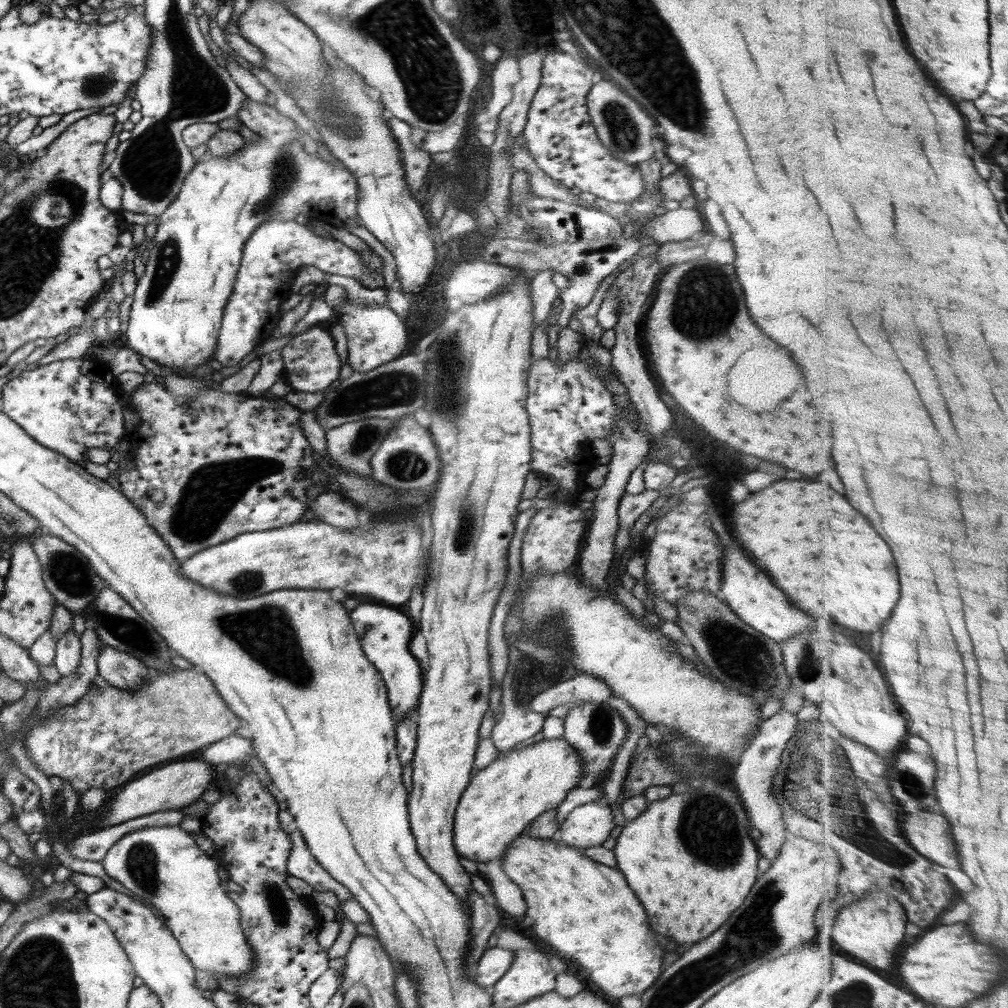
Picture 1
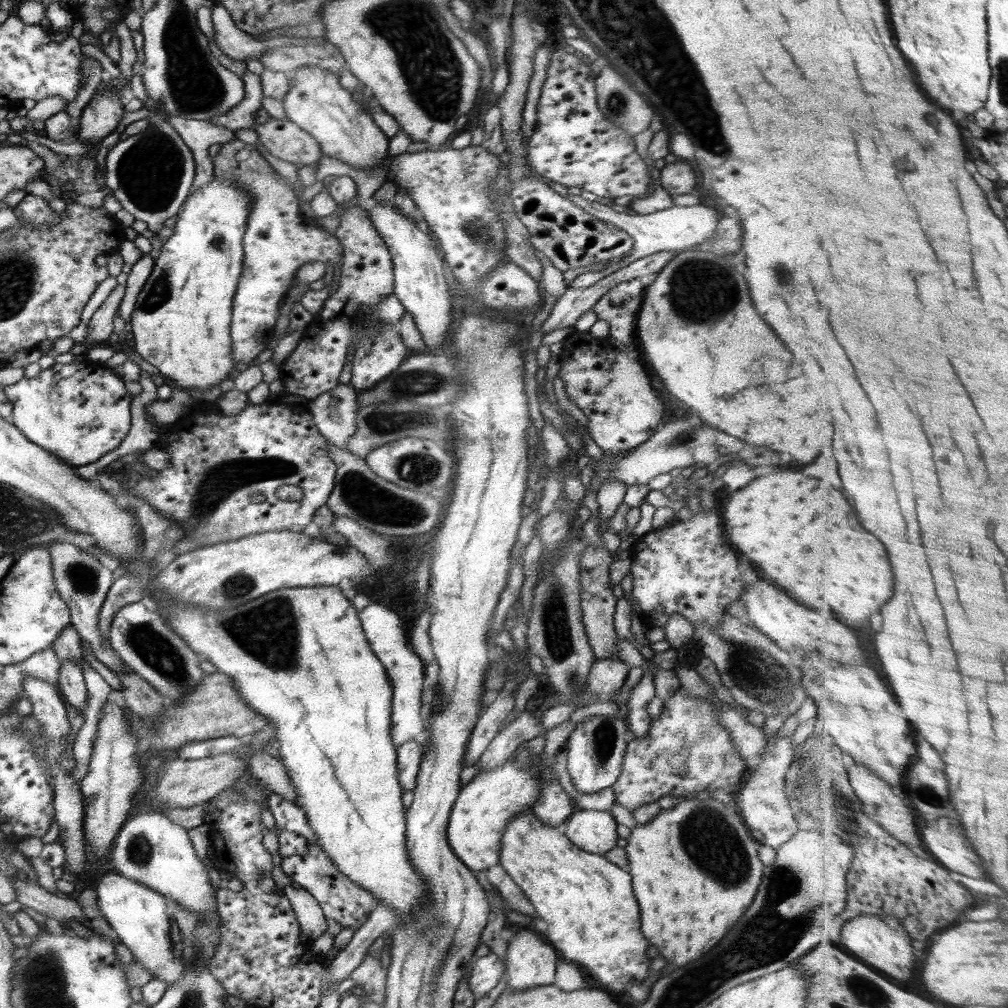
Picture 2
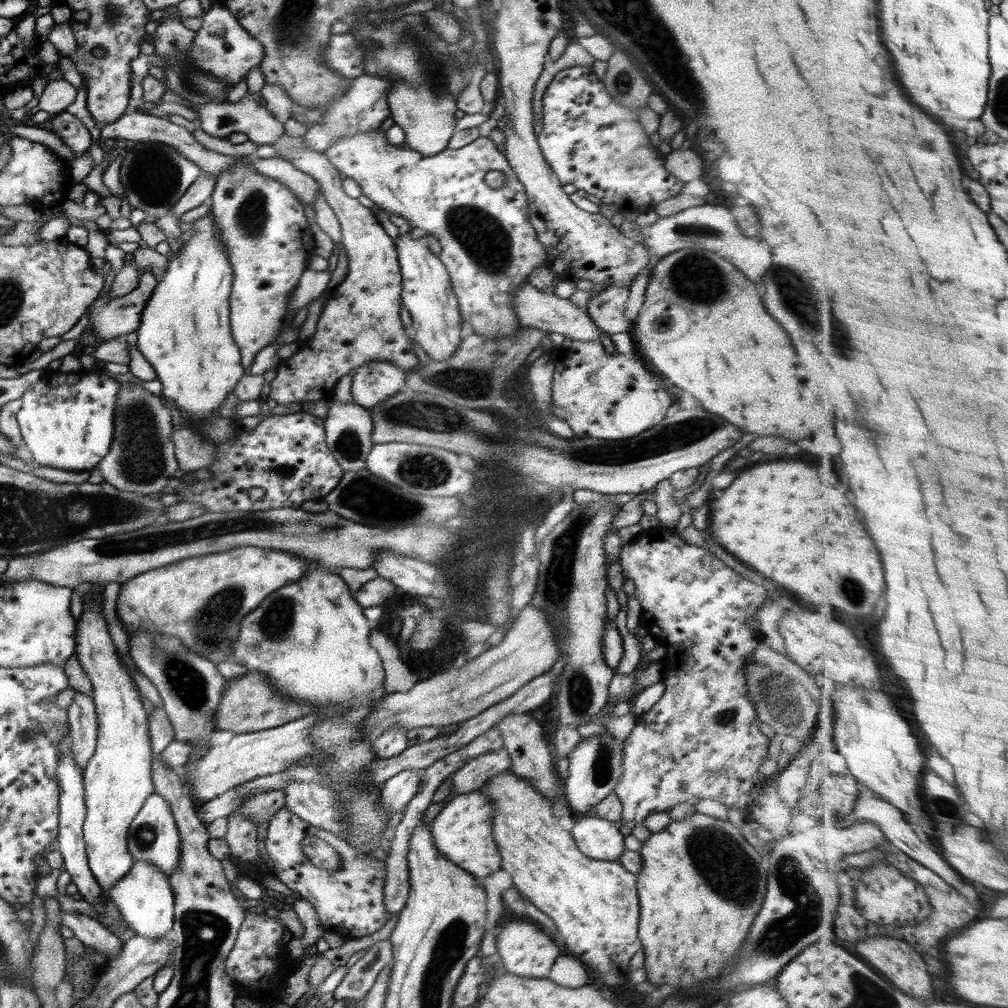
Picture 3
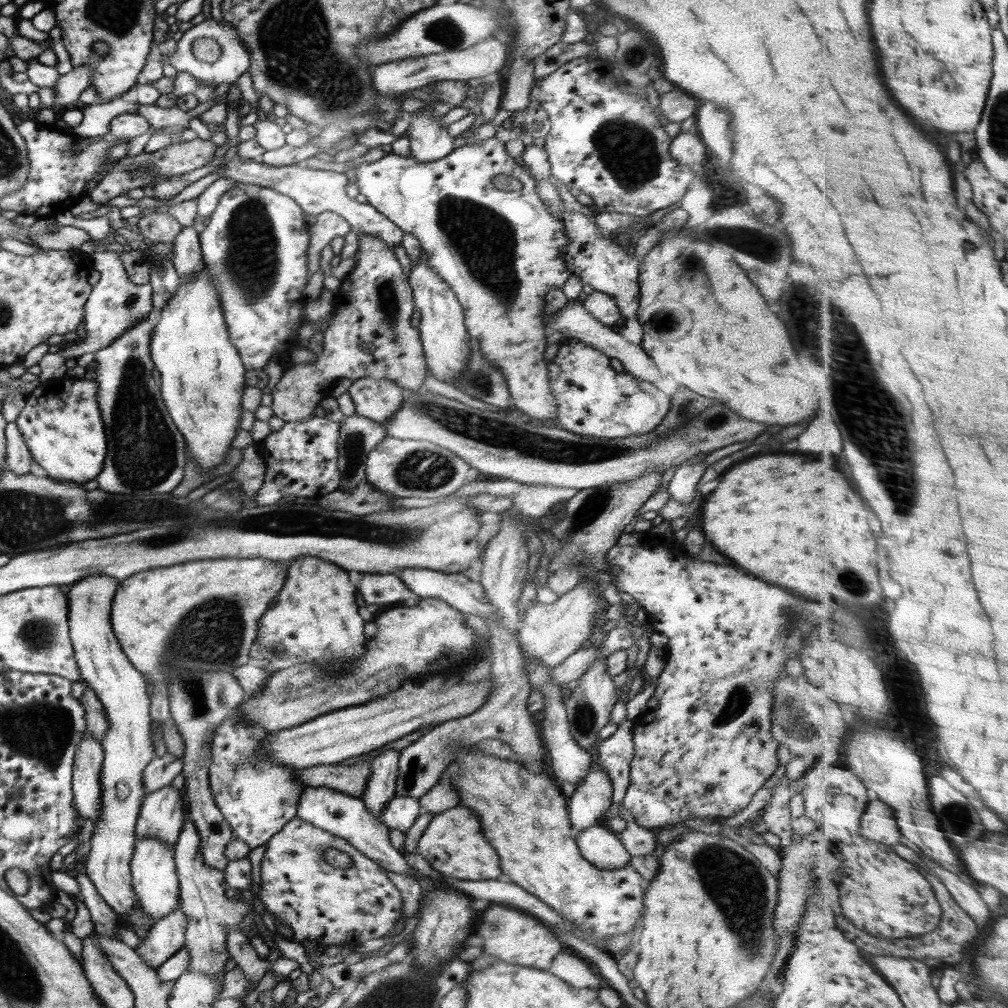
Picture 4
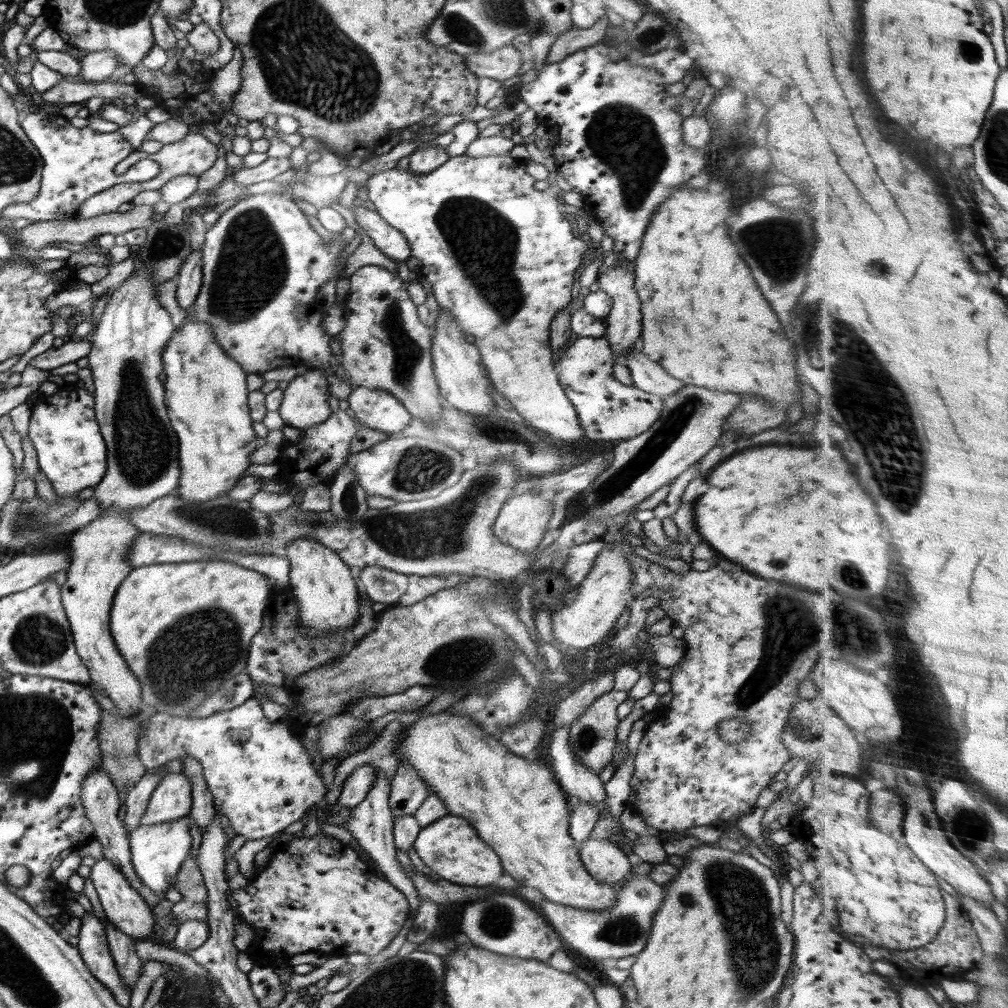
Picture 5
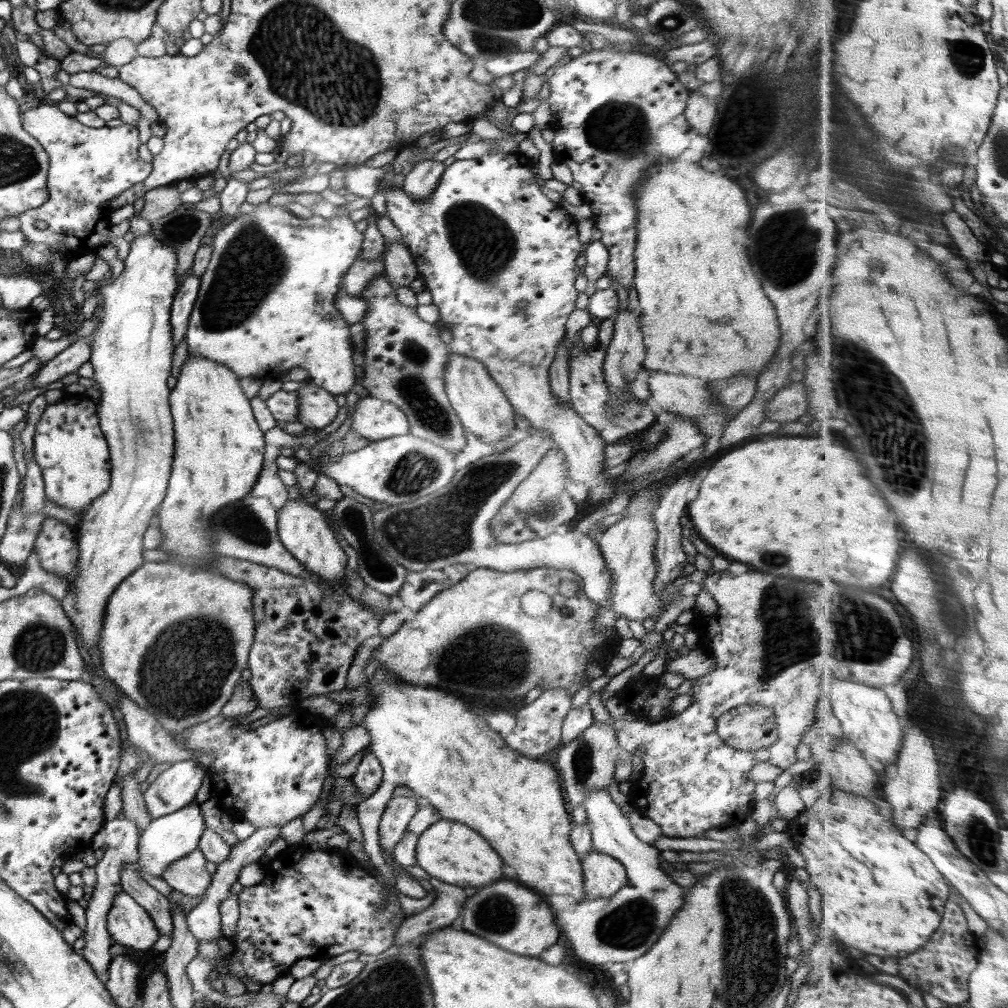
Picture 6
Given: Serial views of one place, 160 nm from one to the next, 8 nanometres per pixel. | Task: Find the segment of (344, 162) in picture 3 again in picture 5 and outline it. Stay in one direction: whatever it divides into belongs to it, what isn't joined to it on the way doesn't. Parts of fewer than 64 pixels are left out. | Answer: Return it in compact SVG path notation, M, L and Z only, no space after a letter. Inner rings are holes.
M452 150L450 159L444 162L442 166L432 170L428 174L414 174L406 169L386 170L378 174L370 175L370 178L364 184L364 197L371 200L376 206L378 214L396 230L404 234L411 248L411 256L418 258L421 262L419 276L426 278L427 282L432 284L432 294L441 308L445 308L457 320L461 326L462 332L466 335L474 336L474 342L478 347L483 360L483 365L487 370L487 376L490 379L491 386L495 388L506 400L509 400L514 406L515 411L524 418L525 423L541 432L548 434L558 443L587 442L584 429L578 420L576 409L566 396L563 386L559 382L558 369L556 362L552 358L552 349L550 346L550 325L554 317L557 316L563 308L572 301L572 286L574 286L574 272L582 262L582 256L590 247L586 241L572 233L571 219L564 214L559 199L551 191L540 191L534 187L534 179L526 172L526 161L518 161L510 155L504 156L484 156L472 158L463 153L456 153Z

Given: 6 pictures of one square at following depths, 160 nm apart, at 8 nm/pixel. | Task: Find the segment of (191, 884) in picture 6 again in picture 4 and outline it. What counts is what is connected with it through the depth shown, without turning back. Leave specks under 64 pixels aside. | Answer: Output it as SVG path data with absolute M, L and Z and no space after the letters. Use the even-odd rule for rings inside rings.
M176 907L169 915L154 920L148 936L135 950L150 968L156 970L180 950L185 942L188 917Z

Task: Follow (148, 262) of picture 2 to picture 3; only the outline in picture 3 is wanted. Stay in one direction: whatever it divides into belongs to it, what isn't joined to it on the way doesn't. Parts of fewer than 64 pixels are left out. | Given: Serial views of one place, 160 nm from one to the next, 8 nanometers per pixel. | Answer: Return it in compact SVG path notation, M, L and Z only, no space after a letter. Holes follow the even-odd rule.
M140 268L139 272L138 286L126 296L108 298L107 293L90 306L88 316L93 324L93 332L103 341L125 336L139 327L142 311L159 283L151 270Z

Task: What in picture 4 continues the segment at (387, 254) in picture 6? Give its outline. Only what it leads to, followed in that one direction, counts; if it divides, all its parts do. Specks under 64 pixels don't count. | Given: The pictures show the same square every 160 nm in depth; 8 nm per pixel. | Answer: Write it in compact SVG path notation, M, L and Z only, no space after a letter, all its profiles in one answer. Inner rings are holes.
M212 157L212 161L206 165L206 170L210 174L218 174L221 178L228 177L236 182L244 184L256 184L264 188L277 190L280 194L288 195L292 200L298 203L298 206L307 212L316 216L321 212L335 212L343 216L351 226L351 238L344 245L341 251L341 258L345 260L357 252L356 240L353 235L359 232L371 234L380 240L383 240L390 248L400 245L404 231L398 228L389 218L386 218L381 212L378 212L368 203L360 203L356 199L350 198L346 192L346 185L349 183L344 173L330 170L313 170L301 167L300 164L290 166L270 167L260 161L251 159L242 159L234 157L230 161L224 161L224 157Z

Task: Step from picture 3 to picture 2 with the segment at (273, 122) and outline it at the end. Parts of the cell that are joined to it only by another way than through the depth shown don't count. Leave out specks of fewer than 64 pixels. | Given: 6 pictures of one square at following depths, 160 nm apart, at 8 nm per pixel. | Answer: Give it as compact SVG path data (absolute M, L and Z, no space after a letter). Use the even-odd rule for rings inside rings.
M246 70L242 80L246 88L244 100L230 108L226 114L212 117L209 120L210 122L233 131L239 128L253 128L256 125L254 116L256 116L256 113L263 113L261 76Z

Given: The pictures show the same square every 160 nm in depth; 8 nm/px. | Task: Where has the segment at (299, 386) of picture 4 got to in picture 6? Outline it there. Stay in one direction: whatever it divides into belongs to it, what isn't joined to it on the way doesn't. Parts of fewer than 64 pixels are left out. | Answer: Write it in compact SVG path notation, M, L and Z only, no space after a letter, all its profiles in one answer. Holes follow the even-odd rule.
M385 273L375 276L371 280L360 300L364 300L367 315L361 322L366 329L365 355L362 357L364 378L362 387L369 395L384 402L392 402L407 416L410 422L410 432L418 438L431 440L439 444L448 452L458 454L466 446L463 424L458 418L454 407L450 404L445 391L445 372L449 363L447 344L440 339L439 330L433 324L422 320L415 311L415 307L404 306L397 300L397 294ZM310 382L296 392L299 394L297 421L308 429L322 429L336 418L339 407L327 390Z

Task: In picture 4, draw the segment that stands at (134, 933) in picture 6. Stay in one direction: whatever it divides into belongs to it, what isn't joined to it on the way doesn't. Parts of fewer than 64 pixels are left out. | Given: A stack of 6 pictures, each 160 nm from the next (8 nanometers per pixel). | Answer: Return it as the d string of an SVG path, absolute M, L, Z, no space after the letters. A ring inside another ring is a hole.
M102 574L86 576L86 578L82 578L80 582L71 586L67 592L67 601L69 636L81 678L100 699L109 722L109 729L102 744L105 757L100 770L101 812L99 812L99 821L94 824L95 827L90 840L92 842L91 849L84 860L86 862L84 868L86 868L85 873L94 883L100 896L114 912L122 917L133 908L137 908L137 904L139 904L137 894L132 886L130 861L133 857L134 843L136 842L135 826L142 801L146 796L144 783L142 783L144 769L156 755L151 738L152 722L154 722L149 713L151 698L148 696L148 690L146 689L145 676L134 668L112 631L111 604L118 583L114 578L102 576Z

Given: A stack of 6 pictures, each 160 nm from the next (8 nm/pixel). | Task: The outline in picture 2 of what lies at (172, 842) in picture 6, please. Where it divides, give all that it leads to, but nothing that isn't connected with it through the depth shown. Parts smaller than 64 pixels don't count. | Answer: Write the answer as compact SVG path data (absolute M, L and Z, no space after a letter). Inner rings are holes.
M116 872L102 876L96 888L98 906L104 918L131 950L134 959L148 969L154 980L162 980L168 988L182 978L183 966L180 957L174 954L170 937L170 919L167 913L167 898L141 882Z

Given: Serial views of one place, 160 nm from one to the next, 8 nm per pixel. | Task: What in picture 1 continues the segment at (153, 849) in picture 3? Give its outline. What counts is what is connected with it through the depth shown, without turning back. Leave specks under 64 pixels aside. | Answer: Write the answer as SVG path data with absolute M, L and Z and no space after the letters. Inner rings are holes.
M158 825L129 832L110 847L101 863L110 878L123 884L134 894L134 898L158 912L194 968L208 970L214 977L222 978L242 978L250 974L254 953L240 926L240 909L230 897L227 887L221 883L218 863L206 855L179 825Z

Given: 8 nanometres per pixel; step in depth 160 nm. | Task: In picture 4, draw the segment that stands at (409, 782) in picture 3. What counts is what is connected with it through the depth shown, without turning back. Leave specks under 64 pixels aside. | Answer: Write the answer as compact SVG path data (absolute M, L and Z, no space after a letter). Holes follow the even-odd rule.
M396 792L393 799L384 808L380 820L389 829L400 830L406 834L422 812L418 798L402 796Z

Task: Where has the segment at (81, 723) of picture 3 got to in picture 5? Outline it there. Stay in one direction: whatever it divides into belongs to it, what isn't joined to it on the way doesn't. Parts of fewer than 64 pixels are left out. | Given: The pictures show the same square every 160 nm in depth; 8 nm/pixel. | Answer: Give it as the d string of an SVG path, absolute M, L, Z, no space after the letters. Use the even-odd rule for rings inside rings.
M102 766L93 768L92 773L84 779L82 800L86 809L89 821L94 825L95 836L93 839L100 842L102 852L106 860L111 862L126 877L130 886L140 893L140 896L149 904L150 907L159 902L159 896L147 887L141 878L138 878L135 868L133 867L129 845L129 831L123 825L121 818L124 802L120 800L119 790L112 783L112 779L108 777L108 773Z

